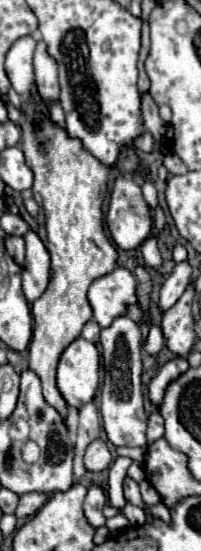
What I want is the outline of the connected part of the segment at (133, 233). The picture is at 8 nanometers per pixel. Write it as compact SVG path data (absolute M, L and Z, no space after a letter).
M118 176L110 194L106 224L112 240L122 250L138 248L152 232L150 206L142 198L140 182L132 176Z

